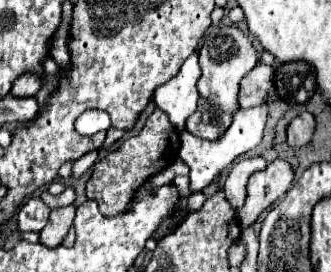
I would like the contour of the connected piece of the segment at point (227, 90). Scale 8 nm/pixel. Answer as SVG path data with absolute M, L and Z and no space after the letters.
M234 24L230 26L210 26L206 36L202 38L200 46L200 78L198 78L198 92L210 106L218 108L220 112L236 114L240 110L240 82L242 78L256 66L258 54L248 40L246 34Z

